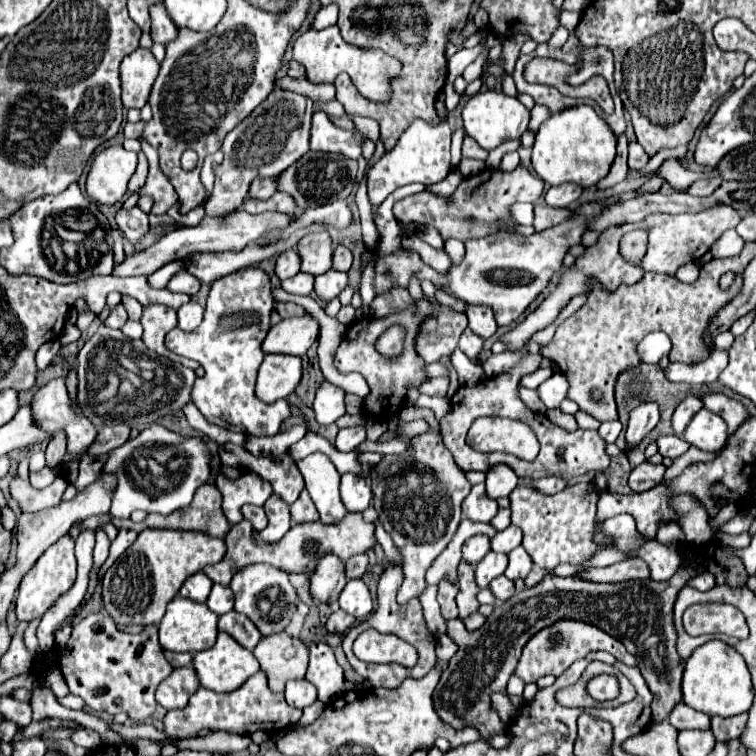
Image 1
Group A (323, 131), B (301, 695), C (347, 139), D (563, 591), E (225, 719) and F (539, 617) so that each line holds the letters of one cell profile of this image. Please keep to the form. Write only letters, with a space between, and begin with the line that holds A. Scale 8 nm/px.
A C
B
D F
E

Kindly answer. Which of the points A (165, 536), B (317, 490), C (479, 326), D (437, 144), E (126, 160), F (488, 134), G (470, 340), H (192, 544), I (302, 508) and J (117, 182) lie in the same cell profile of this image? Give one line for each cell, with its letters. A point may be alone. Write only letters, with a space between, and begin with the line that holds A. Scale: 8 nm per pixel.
A H
B
C
D
E J
F
G
I

